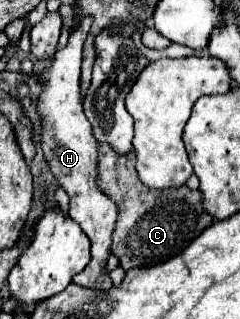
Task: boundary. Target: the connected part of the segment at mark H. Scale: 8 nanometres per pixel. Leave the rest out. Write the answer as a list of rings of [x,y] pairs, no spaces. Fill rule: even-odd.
[[[86,17],[70,33],[68,45],[54,55],[50,69],[42,71],[42,93],[38,111],[42,115],[42,151],[48,163],[48,169],[58,179],[60,187],[70,197],[70,217],[82,227],[86,237],[92,243],[92,261],[88,267],[78,273],[72,281],[82,287],[106,291],[112,287],[112,279],[106,271],[106,261],[110,257],[110,235],[118,217],[116,203],[106,197],[96,185],[96,163],[98,163],[98,143],[92,135],[92,127],[82,109],[80,97],[80,65],[82,65],[82,47],[88,35],[92,19]]]

